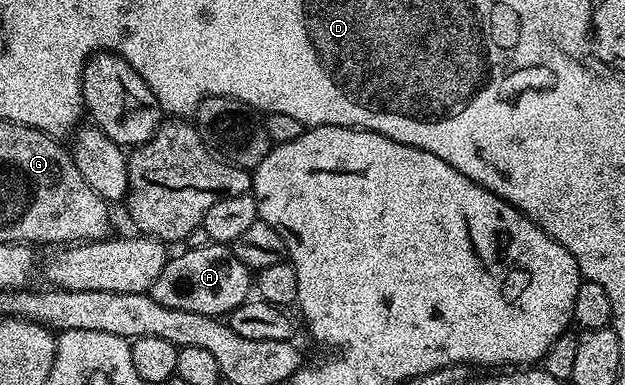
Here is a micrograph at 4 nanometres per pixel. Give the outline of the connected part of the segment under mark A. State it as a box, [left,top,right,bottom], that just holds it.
[148,242,252,317]

